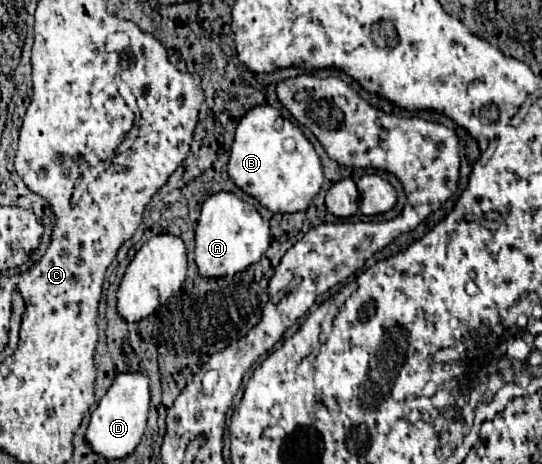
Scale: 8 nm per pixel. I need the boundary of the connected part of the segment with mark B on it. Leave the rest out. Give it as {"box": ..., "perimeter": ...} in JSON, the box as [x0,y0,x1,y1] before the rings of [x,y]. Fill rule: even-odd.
{"box":[228,105,324,213],"perimeter":[[[272,105],[252,107],[238,123],[228,161],[230,179],[274,213],[306,209],[320,191],[324,175],[320,159],[304,133]]]}

